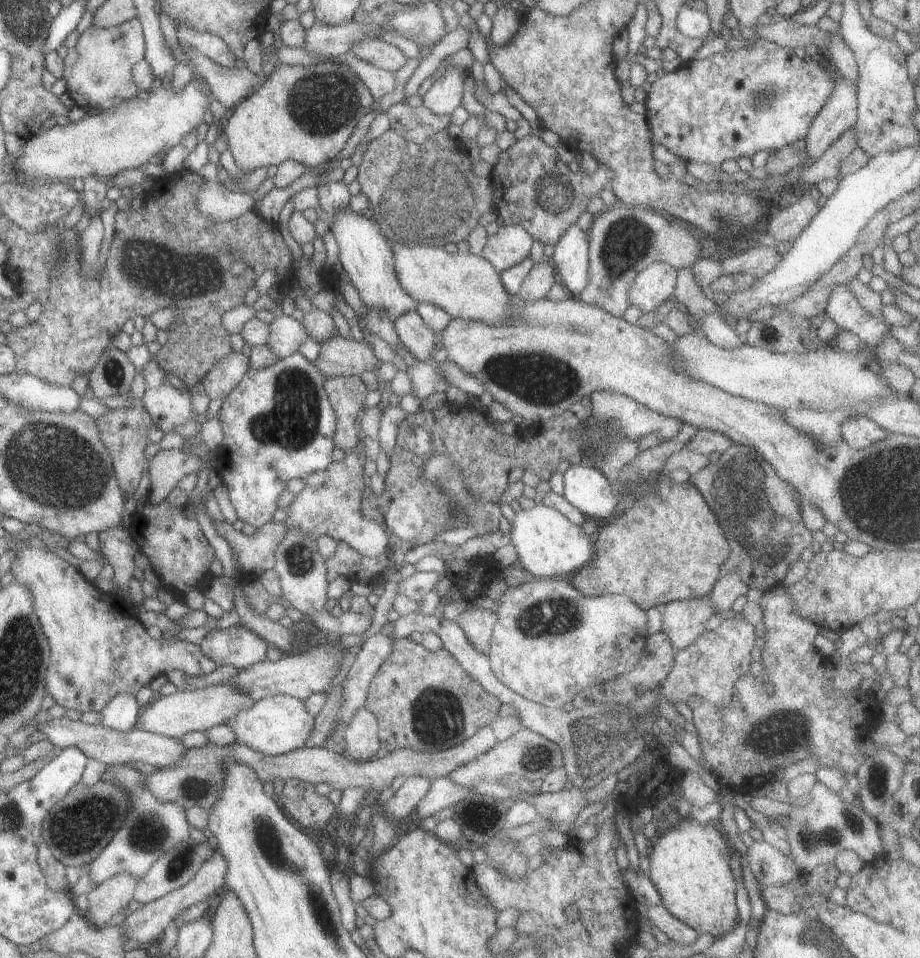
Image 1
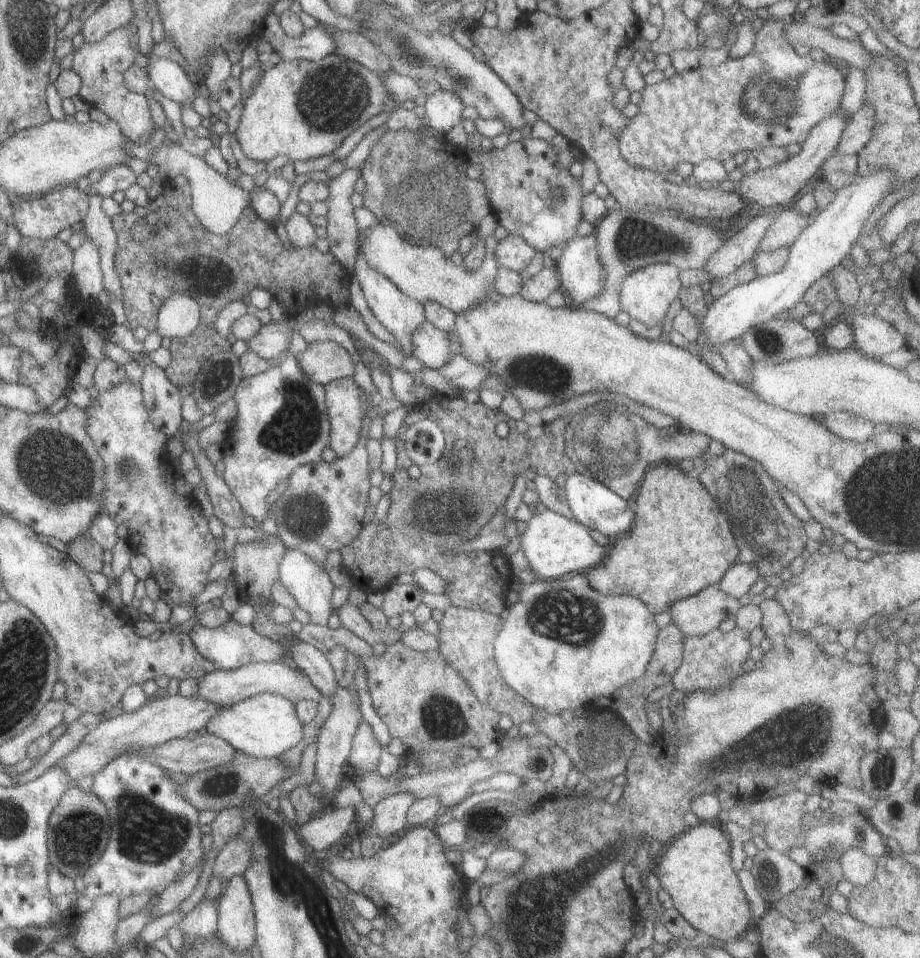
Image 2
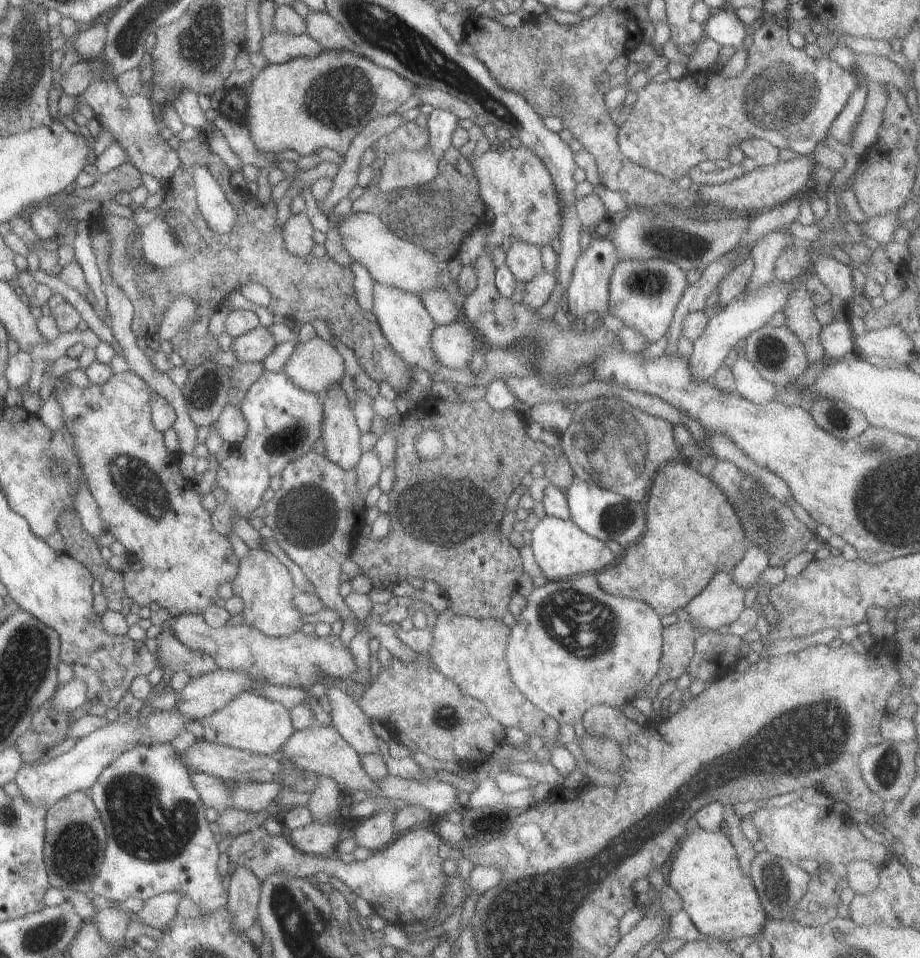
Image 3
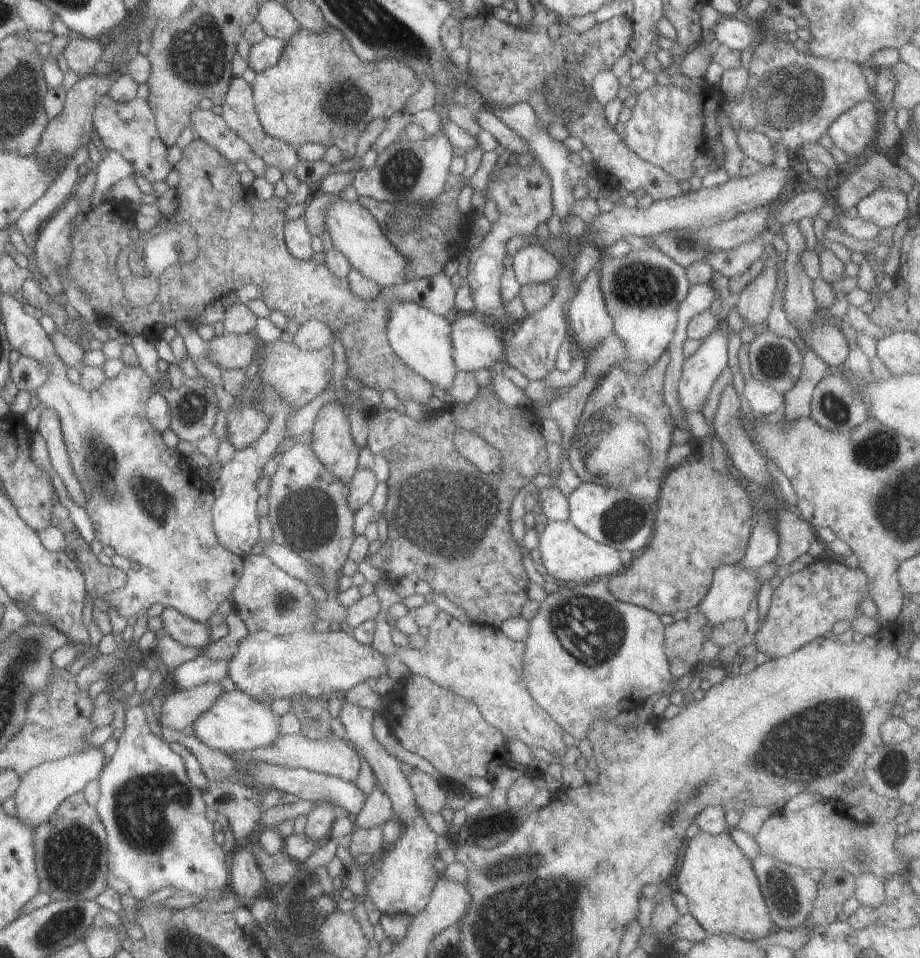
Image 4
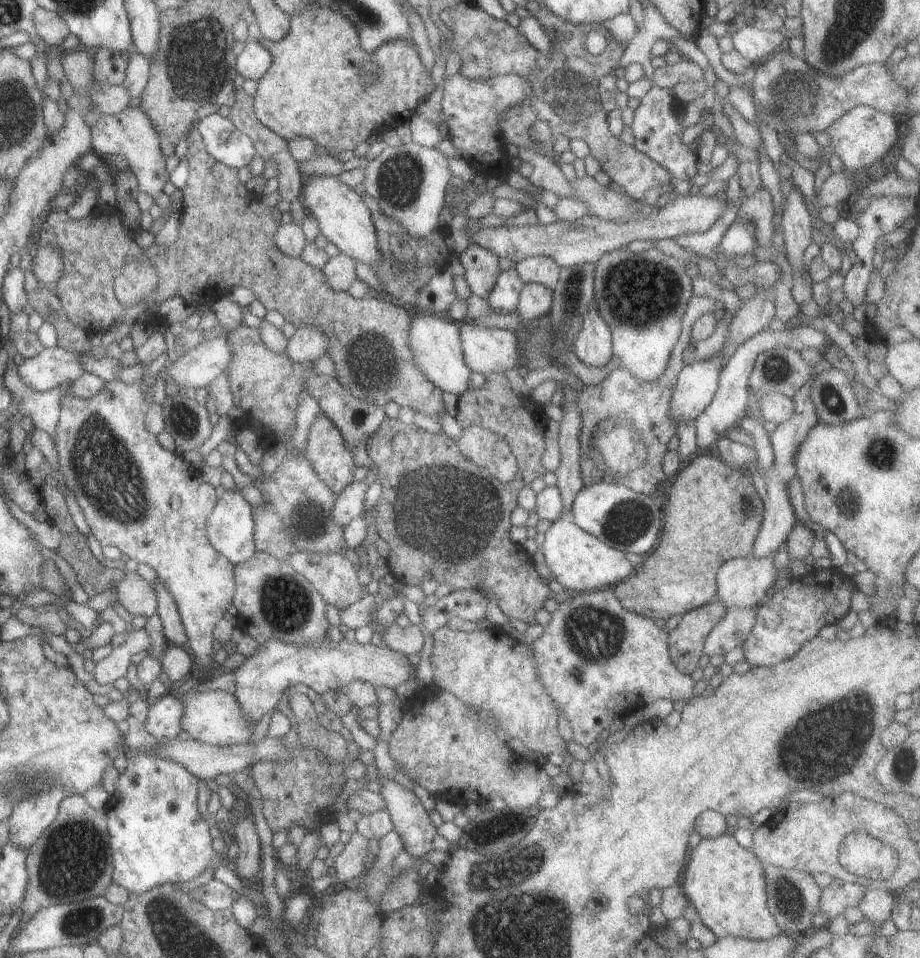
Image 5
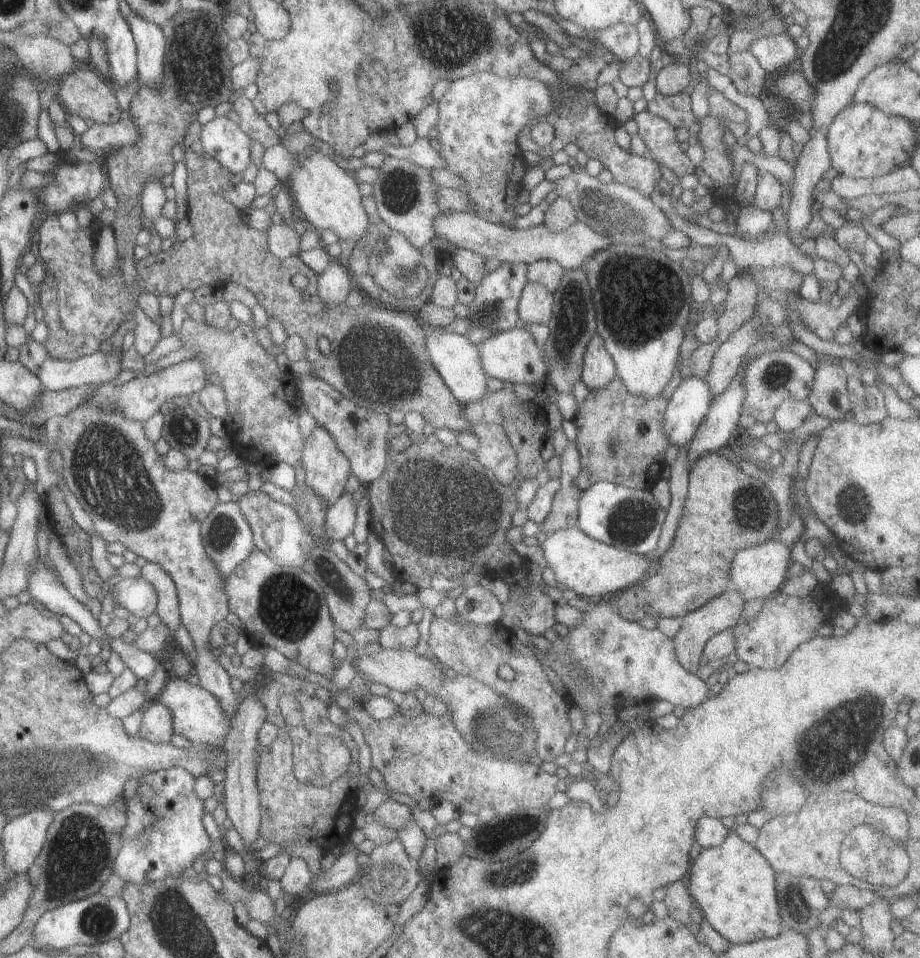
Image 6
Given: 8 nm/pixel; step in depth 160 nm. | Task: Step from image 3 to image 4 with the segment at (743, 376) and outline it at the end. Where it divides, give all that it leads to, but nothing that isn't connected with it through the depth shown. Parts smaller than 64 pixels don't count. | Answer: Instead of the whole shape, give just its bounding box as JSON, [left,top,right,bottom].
[742,377,784,417]

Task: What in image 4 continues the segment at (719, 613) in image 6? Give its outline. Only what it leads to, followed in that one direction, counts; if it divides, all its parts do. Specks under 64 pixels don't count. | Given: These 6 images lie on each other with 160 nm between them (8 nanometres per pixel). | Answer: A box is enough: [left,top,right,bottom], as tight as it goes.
[664,611,708,679]

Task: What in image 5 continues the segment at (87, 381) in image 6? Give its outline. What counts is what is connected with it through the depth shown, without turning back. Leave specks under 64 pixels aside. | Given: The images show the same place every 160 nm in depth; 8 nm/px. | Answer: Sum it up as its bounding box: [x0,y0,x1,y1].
[16,347,86,392]

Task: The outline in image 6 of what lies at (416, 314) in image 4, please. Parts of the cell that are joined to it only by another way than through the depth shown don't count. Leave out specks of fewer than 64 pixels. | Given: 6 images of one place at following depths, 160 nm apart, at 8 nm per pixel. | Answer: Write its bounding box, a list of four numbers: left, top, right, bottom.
[424,327,488,405]

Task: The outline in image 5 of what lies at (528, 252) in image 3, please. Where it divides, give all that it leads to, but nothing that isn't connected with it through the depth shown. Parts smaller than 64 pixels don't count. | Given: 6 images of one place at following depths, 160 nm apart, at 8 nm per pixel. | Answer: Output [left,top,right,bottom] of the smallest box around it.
[513,255,560,289]

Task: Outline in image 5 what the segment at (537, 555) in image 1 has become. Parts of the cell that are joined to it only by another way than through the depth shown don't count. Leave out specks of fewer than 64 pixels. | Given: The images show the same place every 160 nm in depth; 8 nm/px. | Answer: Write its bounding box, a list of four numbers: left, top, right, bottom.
[540,518,634,594]

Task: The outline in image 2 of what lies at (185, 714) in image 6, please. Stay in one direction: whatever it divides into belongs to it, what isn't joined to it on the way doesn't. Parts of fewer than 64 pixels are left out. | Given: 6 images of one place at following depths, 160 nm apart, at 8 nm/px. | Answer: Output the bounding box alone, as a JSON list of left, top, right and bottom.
[204,693,303,757]

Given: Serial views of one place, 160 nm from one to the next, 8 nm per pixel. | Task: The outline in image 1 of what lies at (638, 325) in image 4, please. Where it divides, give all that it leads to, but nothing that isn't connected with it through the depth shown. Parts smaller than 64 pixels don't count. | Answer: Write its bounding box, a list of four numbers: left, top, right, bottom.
[627,261,676,315]

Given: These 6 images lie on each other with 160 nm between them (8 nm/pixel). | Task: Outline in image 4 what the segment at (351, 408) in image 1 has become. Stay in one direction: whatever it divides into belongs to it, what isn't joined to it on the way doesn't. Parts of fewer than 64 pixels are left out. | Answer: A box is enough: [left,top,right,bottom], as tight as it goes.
[308,400,358,485]

